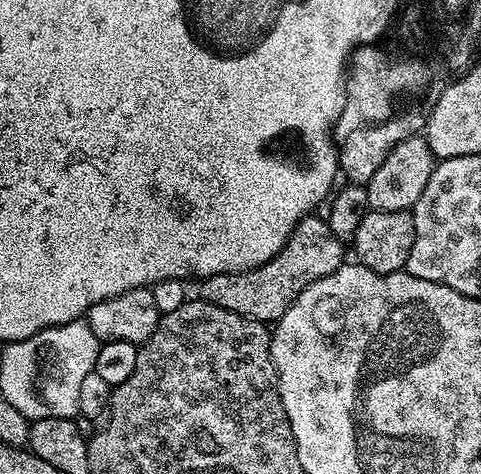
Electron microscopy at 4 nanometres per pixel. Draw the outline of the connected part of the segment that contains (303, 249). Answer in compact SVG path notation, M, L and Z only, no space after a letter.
M308 216L302 218L295 225L294 232L287 238L287 243L283 245L281 252L277 252L265 264L261 264L252 270L236 270L234 274L215 272L212 273L210 278L202 279L202 301L212 302L213 304L217 304L217 308L225 308L229 312L237 312L237 316L252 318L264 324L278 322L279 317L291 307L293 300L297 300L297 296L301 296L301 292L305 292L305 288L309 288L309 284L313 284L325 276L329 276L338 266L344 265L344 243L339 242L337 236L333 236L326 217L315 217Z

